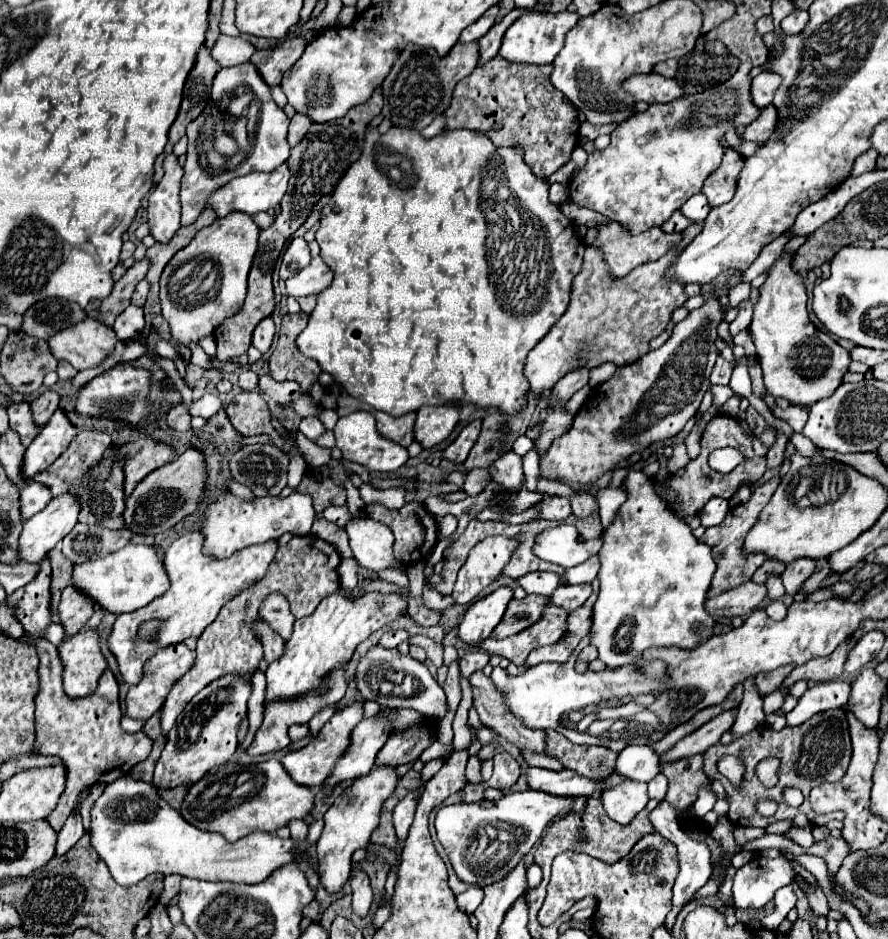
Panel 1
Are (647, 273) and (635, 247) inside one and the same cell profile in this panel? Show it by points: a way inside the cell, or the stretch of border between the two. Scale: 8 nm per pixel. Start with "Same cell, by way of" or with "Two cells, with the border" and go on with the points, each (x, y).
Two cells, with the border (596, 247), (603, 255), (609, 274), (614, 278), (624, 278), (641, 264), (660, 259), (661, 256), (664, 256), (677, 244)

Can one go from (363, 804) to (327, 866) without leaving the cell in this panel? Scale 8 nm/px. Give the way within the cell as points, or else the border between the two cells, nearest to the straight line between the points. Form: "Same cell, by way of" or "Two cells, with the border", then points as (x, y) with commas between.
Same cell, by way of (363, 815)

